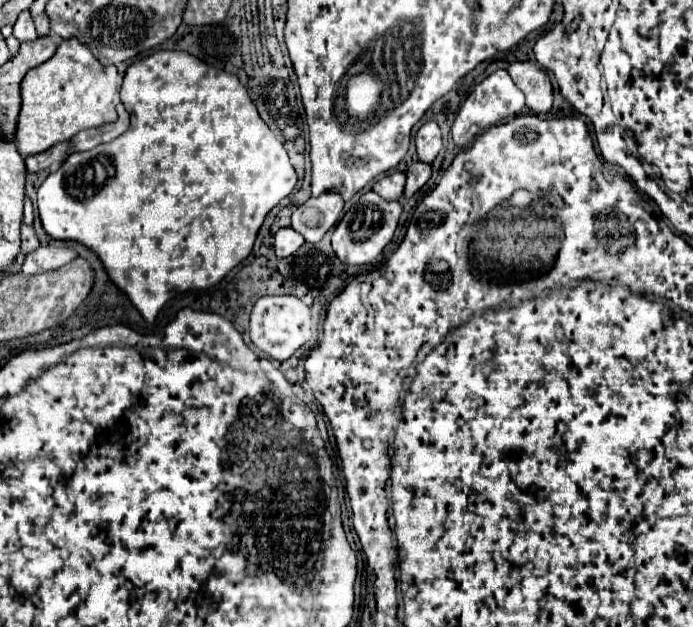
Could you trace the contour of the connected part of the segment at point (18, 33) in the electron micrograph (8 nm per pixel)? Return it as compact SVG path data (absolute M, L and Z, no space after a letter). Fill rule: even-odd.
M25 10L19 14L15 26L13 26L13 36L19 40L19 42L27 42L27 40L35 40L37 38L37 32L35 32L35 26L33 26L33 20L31 20L31 14Z

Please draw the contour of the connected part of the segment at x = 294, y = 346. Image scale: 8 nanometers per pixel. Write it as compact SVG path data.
M263 296L251 312L251 342L271 358L285 362L311 340L311 310L295 296Z

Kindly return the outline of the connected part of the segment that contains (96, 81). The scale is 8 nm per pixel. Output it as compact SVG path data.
M63 40L55 54L29 70L21 82L21 114L17 122L17 148L23 156L39 154L55 142L71 140L77 132L115 122L115 94L123 77L114 65L103 66L79 40Z

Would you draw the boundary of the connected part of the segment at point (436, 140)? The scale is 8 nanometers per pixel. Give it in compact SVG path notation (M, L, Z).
M425 122L415 136L415 144L417 144L419 160L431 164L441 150L441 130L439 130L439 126L435 122Z

